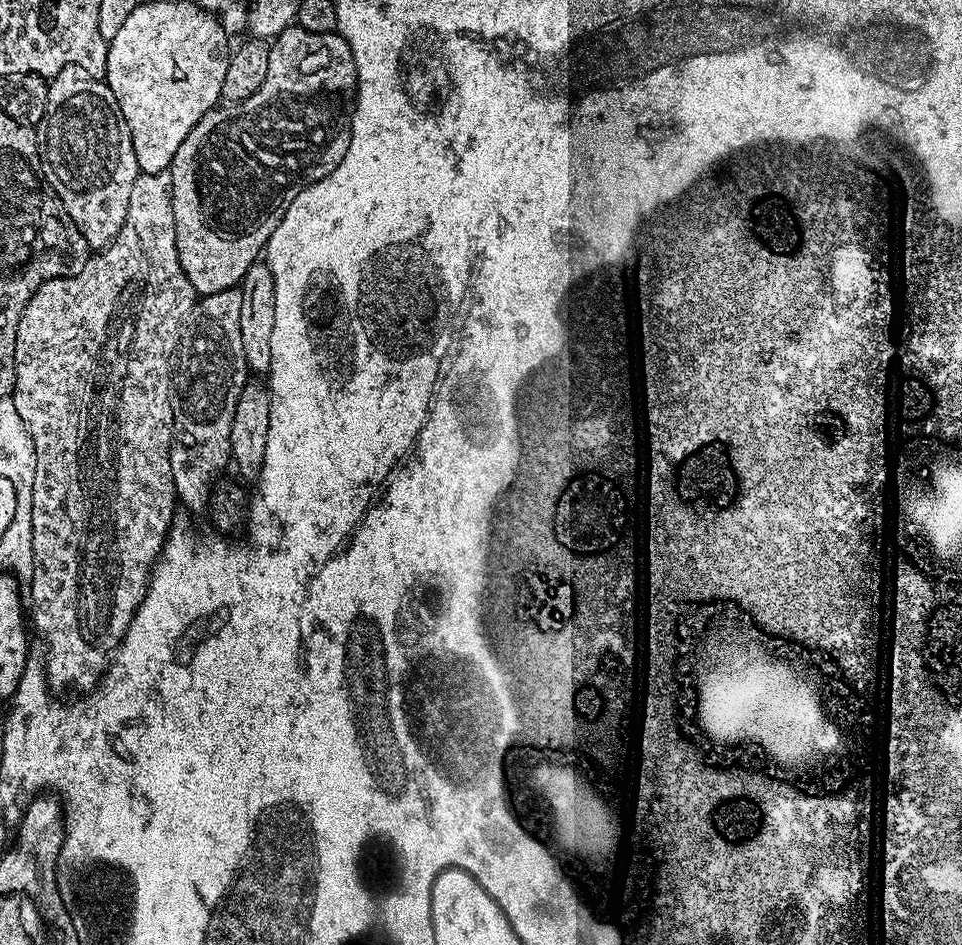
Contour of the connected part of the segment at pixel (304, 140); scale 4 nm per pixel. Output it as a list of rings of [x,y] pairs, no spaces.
[[[293,26],[285,30],[280,36],[271,41],[268,57],[270,66],[266,66],[266,82],[262,82],[256,93],[251,94],[245,100],[236,103],[225,103],[223,106],[211,108],[186,134],[186,142],[178,146],[178,150],[172,159],[170,175],[172,178],[172,209],[174,210],[174,234],[178,246],[178,262],[182,262],[182,270],[186,278],[190,278],[190,286],[194,286],[197,297],[218,294],[218,290],[230,290],[237,287],[243,280],[250,266],[261,259],[260,251],[269,247],[272,235],[274,235],[294,198],[303,188],[309,188],[311,184],[317,184],[322,178],[326,178],[346,158],[346,150],[350,146],[350,105],[356,98],[356,67],[354,66],[354,54],[350,46],[340,37],[340,33],[323,32],[314,34],[310,30],[299,26]]]

